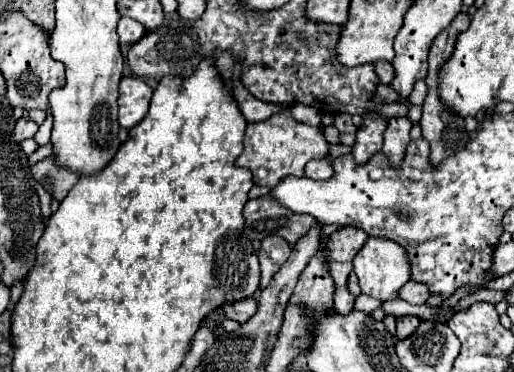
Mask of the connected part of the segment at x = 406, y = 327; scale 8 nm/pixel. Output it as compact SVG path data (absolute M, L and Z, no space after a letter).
M400 316L396 322L396 338L398 340L408 338L418 328L418 324L420 324L418 316Z

